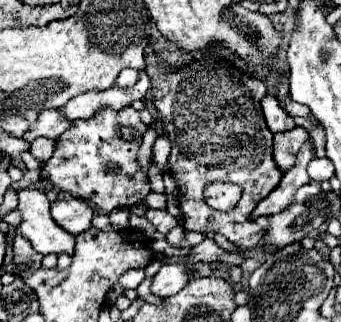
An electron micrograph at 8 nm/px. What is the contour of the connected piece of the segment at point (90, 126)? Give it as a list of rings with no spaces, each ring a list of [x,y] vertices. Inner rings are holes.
[[[132,107],[122,111],[102,109],[88,121],[74,121],[68,133],[60,135],[54,155],[44,165],[44,171],[48,173],[46,181],[64,193],[68,191],[74,197],[94,203],[106,213],[114,207],[130,209],[134,205],[142,205],[146,199],[146,173],[138,165],[138,149],[146,129],[148,127],[140,121],[138,111]],[[118,125],[132,125],[136,129],[136,137],[132,141],[124,141],[116,133]],[[108,165],[116,165],[120,173],[108,173]]]

